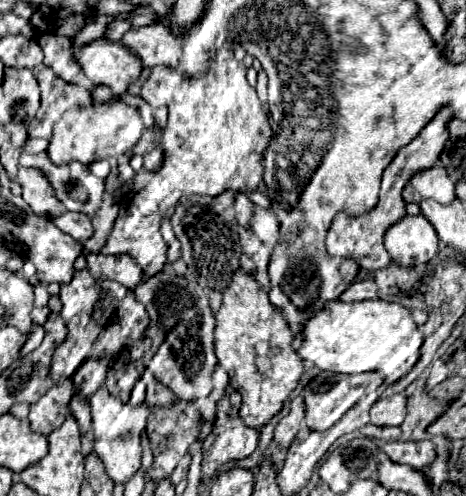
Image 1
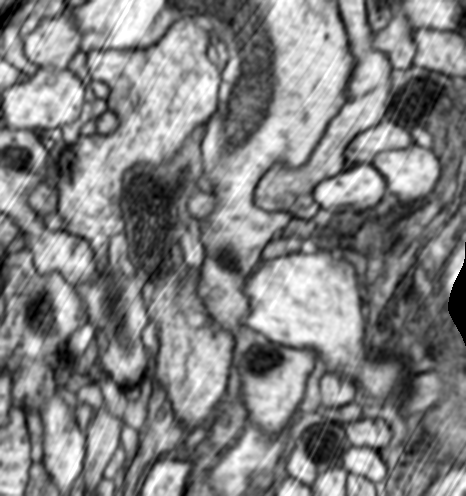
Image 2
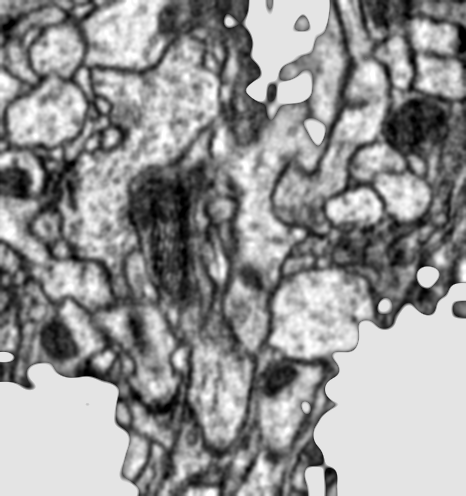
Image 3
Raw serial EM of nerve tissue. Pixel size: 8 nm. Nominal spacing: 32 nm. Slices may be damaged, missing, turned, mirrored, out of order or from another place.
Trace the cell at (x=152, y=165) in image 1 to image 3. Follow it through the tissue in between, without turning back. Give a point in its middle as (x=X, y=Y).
(x=112, y=137)

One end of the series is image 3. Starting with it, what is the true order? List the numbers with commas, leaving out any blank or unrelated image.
3, 2, 1

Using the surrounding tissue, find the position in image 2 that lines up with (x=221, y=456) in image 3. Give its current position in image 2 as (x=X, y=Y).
(x=193, y=433)

